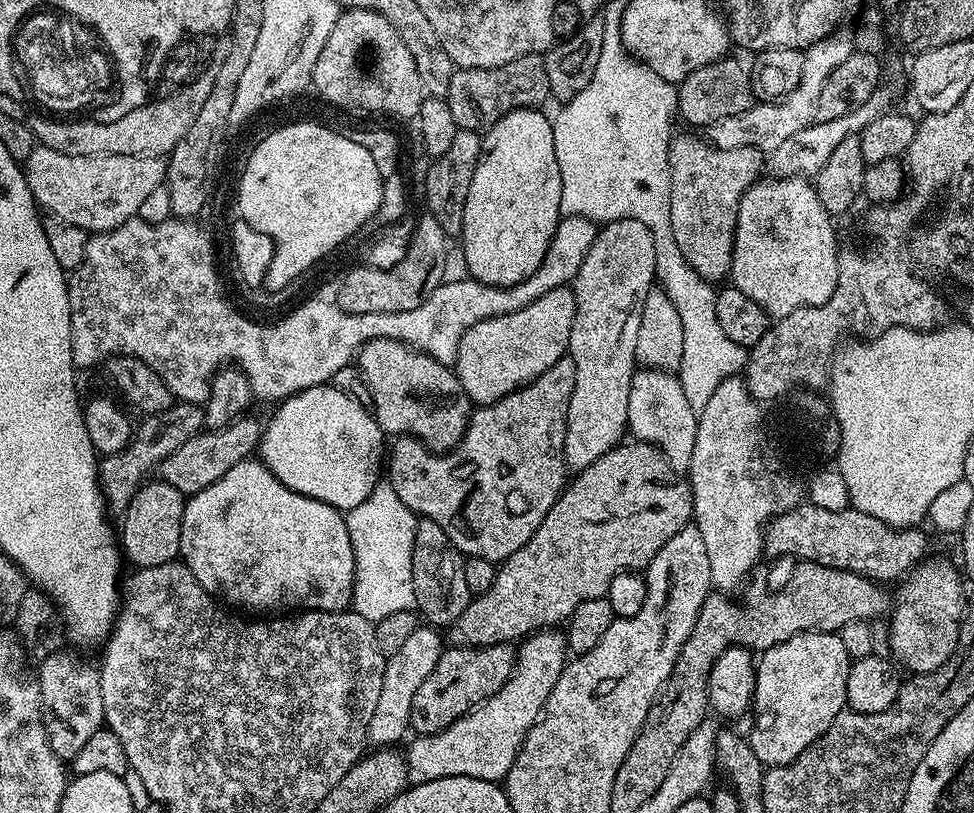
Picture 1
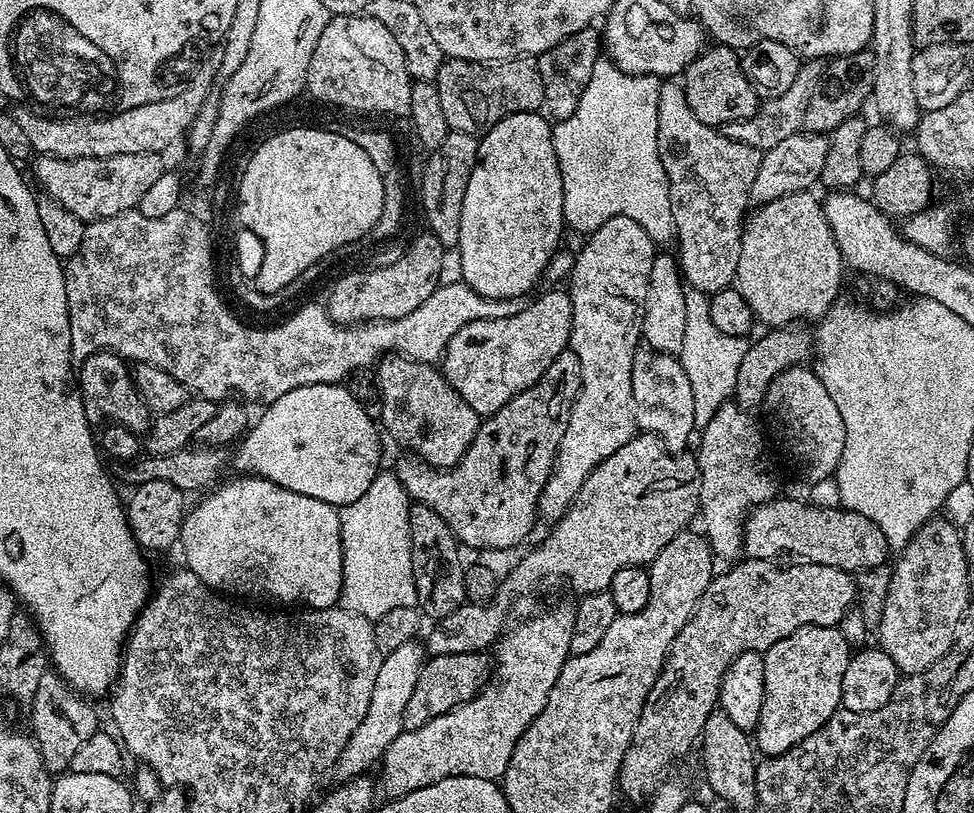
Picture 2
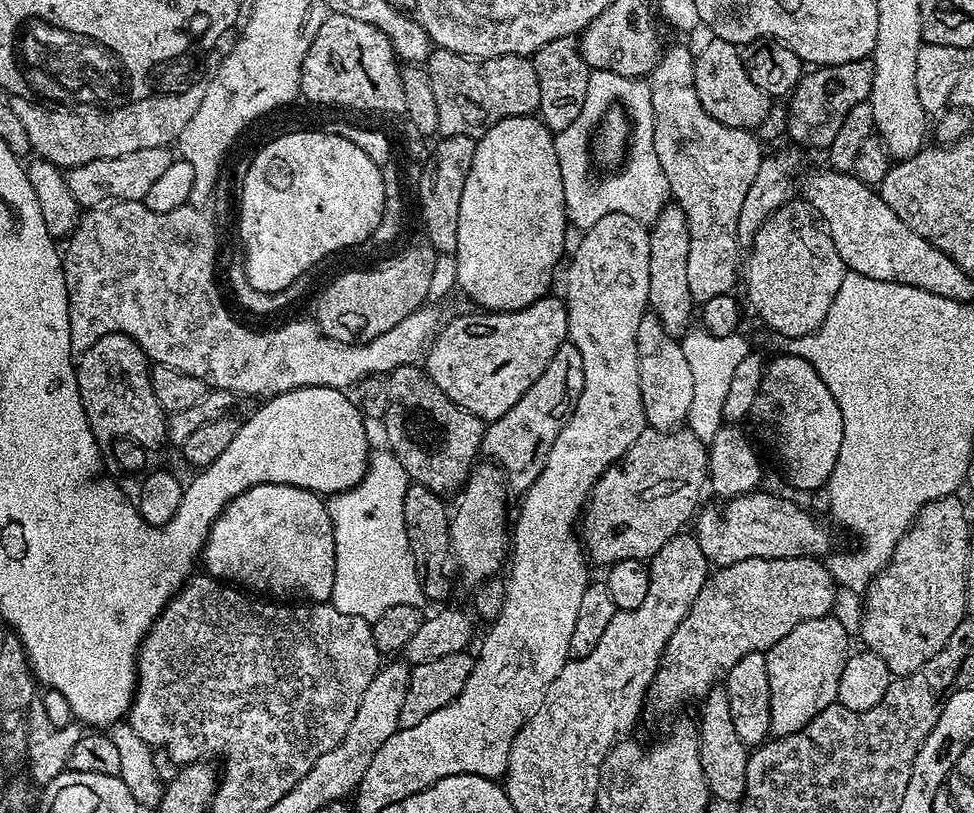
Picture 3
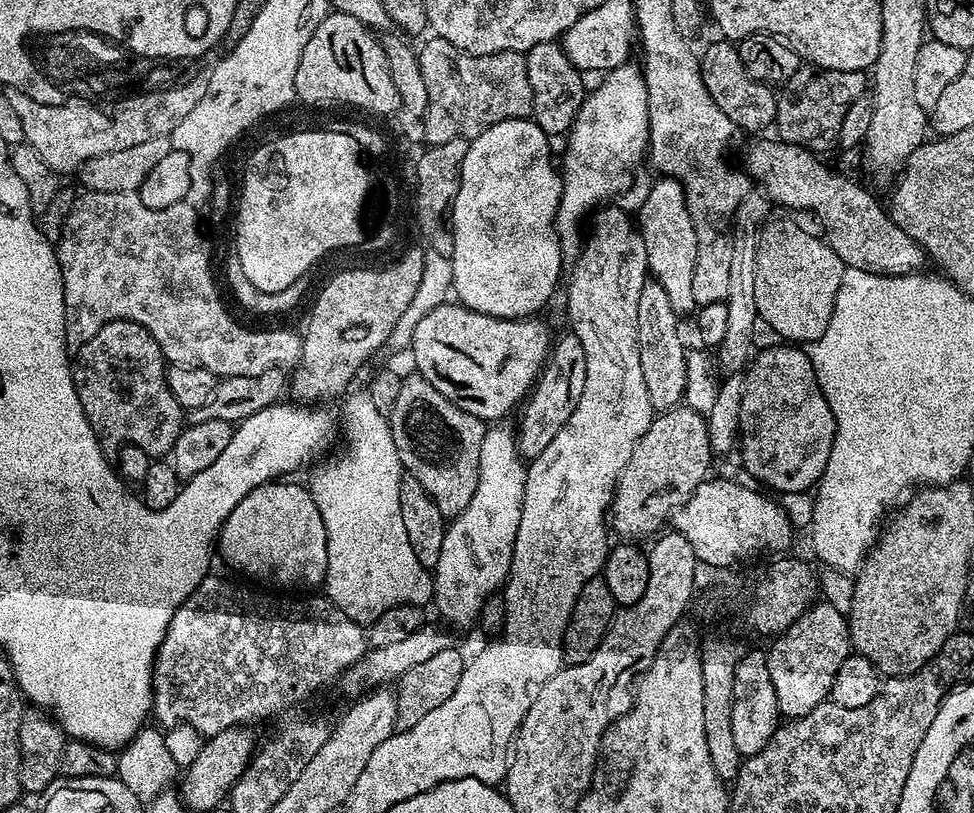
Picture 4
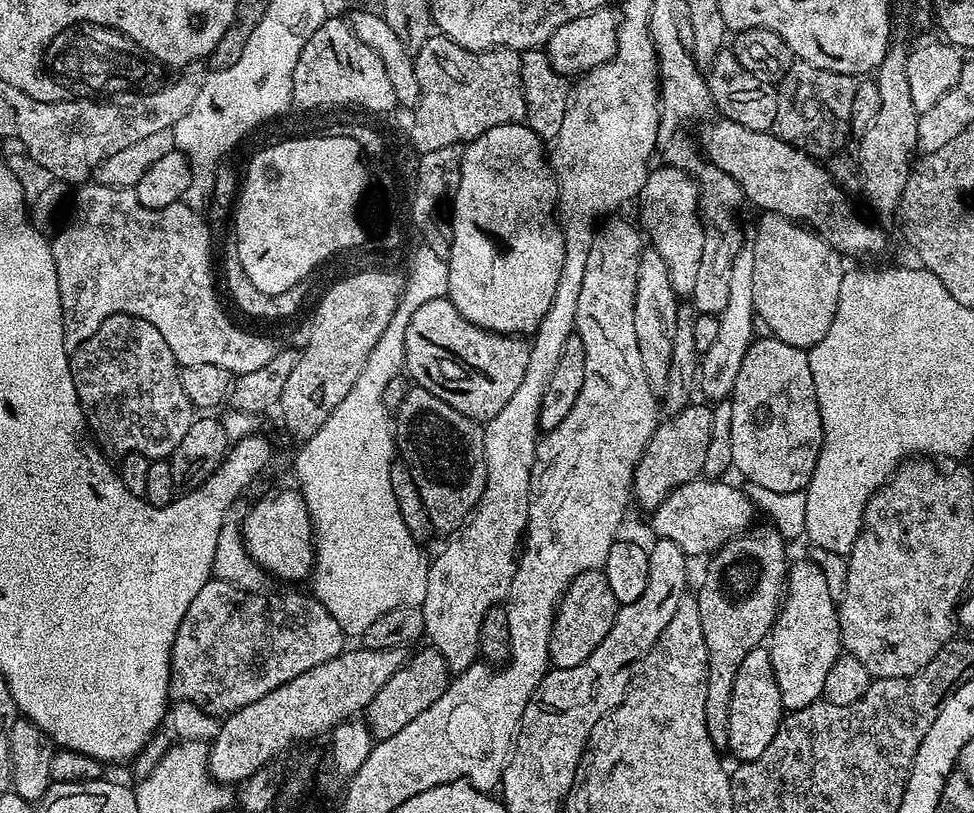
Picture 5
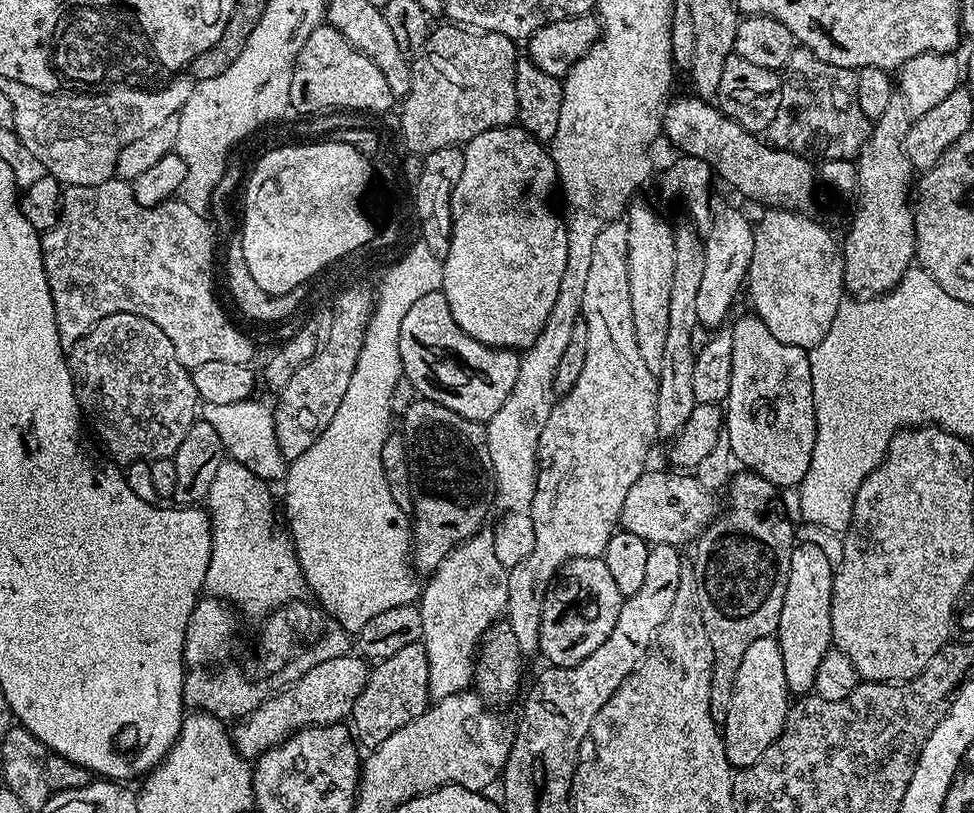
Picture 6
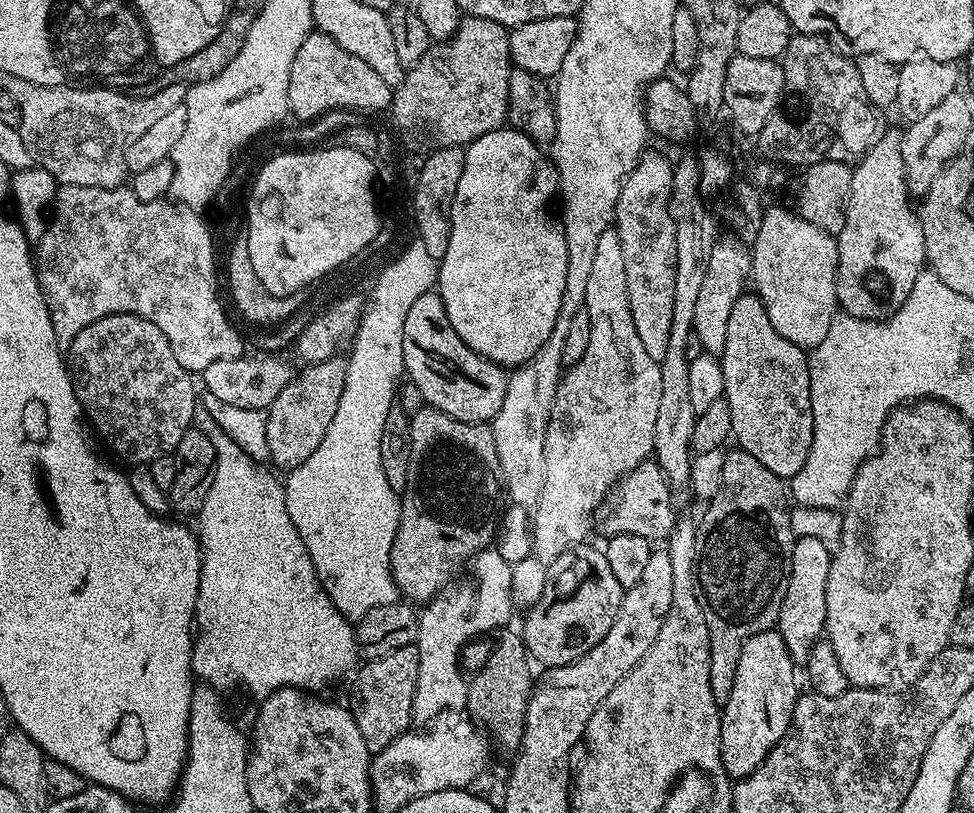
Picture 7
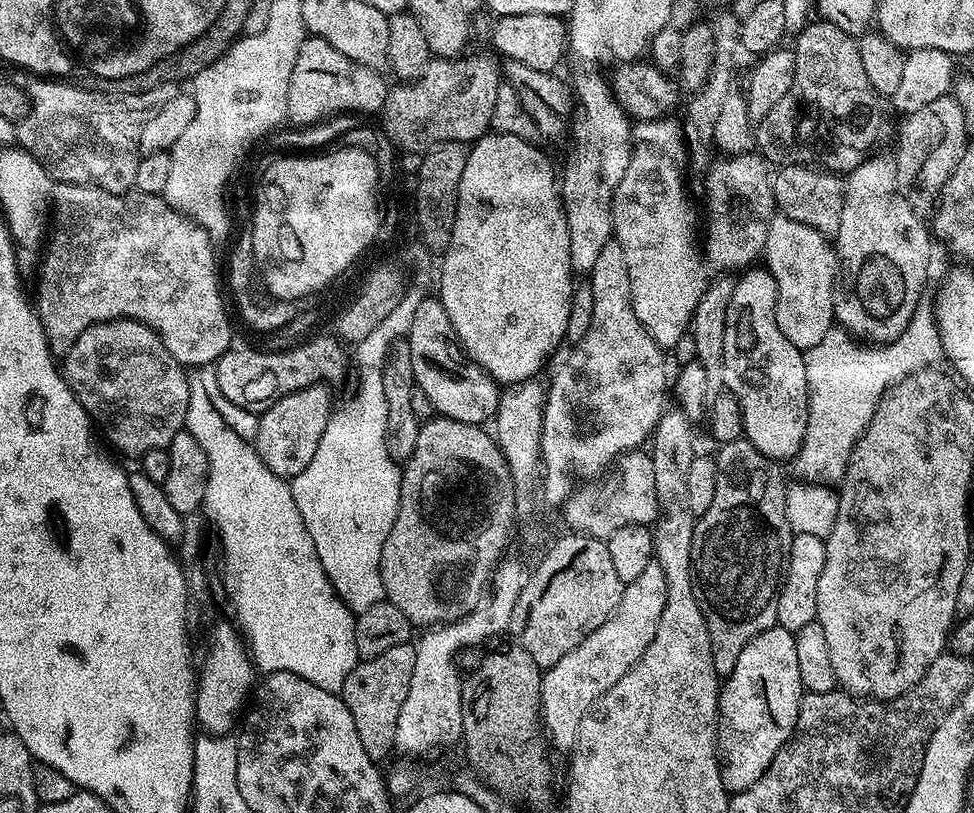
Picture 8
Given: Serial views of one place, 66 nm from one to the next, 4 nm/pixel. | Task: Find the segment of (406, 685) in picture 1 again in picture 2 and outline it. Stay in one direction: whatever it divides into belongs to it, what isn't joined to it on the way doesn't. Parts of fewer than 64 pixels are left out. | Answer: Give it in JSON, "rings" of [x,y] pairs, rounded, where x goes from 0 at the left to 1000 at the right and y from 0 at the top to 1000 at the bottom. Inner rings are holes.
{"rings":[[[430,786],[416,790],[409,795],[409,800],[393,803],[388,839],[384,841],[384,854],[380,859],[380,873],[376,873],[376,883],[368,888],[368,898],[359,903],[359,913],[355,913],[351,927],[345,934],[343,950],[344,953],[349,953],[350,961],[361,959],[385,946],[393,936],[394,924],[398,921],[400,913],[405,913],[405,908],[416,899],[417,867],[421,865],[421,854],[425,854],[425,844],[429,844],[429,831],[435,822],[436,811],[437,797]]]}

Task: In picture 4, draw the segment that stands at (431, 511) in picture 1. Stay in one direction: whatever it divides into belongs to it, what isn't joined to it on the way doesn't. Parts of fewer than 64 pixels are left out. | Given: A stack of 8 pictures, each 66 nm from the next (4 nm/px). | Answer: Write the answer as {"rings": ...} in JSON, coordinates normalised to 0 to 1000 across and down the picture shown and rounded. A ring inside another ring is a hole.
{"rings":[[[583,406],[580,413],[570,415],[563,442],[537,493],[538,508],[534,512],[534,526],[530,531],[535,561],[545,563],[556,558],[556,554],[569,544],[569,534],[573,534],[573,529],[581,524],[581,514],[589,509],[589,499],[593,499],[593,490],[598,490],[598,475],[602,475],[602,431],[598,431],[598,421],[593,421],[590,411]]]}

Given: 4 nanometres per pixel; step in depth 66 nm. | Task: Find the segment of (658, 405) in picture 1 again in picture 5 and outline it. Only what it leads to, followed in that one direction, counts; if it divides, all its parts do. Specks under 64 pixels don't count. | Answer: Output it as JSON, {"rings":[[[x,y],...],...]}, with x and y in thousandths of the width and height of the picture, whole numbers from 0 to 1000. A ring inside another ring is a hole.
{"rings":[[[665,303],[658,309],[655,322],[655,347],[651,367],[651,411],[655,415],[655,437],[659,440],[659,451],[663,454],[663,465],[670,482],[681,483],[688,465],[688,435],[692,435],[692,406],[694,405],[694,380],[696,365],[690,355],[688,337],[684,322]]]}

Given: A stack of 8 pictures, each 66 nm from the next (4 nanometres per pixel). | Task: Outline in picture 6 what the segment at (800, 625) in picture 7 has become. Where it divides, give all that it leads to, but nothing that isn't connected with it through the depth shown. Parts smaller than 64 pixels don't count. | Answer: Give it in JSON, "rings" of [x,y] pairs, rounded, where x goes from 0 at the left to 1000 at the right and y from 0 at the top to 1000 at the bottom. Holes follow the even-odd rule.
{"rings":[[[821,667],[811,681],[811,711],[807,711],[807,736],[797,771],[797,787],[803,800],[803,824],[807,824],[810,852],[830,854],[836,844],[836,831],[844,809],[855,796],[852,770],[852,740],[856,721],[856,695],[833,667]]]}

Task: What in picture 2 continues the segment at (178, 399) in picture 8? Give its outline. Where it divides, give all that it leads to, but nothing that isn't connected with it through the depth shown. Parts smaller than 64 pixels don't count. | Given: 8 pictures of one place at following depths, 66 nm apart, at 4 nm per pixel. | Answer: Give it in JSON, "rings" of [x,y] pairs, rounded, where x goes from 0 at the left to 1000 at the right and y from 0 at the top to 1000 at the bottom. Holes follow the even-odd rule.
{"rings":[[[98,433],[80,453],[80,481],[85,492],[85,504],[90,520],[129,523],[141,534],[151,533],[155,525],[156,506],[153,503],[138,471],[137,459],[130,446],[116,433]]]}

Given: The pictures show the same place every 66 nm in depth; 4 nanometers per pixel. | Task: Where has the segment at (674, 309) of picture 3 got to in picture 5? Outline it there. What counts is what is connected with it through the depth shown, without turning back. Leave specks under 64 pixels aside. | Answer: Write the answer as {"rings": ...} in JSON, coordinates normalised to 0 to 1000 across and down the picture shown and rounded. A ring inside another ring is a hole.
{"rings":[[[689,204],[677,205],[666,210],[657,235],[655,276],[663,287],[664,299],[678,314],[680,322],[684,322],[690,355],[694,358],[695,365],[706,367],[717,342],[717,327],[721,322],[725,294],[725,282],[718,262],[719,237],[715,223],[706,213]]]}

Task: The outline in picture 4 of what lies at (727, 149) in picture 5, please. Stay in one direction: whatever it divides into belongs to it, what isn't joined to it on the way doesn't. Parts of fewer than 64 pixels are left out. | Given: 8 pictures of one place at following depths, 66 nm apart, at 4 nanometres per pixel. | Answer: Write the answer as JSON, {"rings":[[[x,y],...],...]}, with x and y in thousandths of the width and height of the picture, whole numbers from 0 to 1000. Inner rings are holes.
{"rings":[[[776,170],[772,178],[769,180],[768,183],[764,187],[764,202],[762,200],[763,210],[767,212],[769,218],[773,223],[776,221],[781,232],[786,237],[790,246],[793,247],[794,252],[800,253],[801,251],[805,256],[822,256],[825,261],[835,261],[836,264],[842,269],[842,276],[846,279],[845,289],[848,292],[848,299],[854,304],[856,308],[856,312],[860,312],[860,317],[863,322],[866,322],[868,330],[876,330],[877,332],[889,332],[893,337],[906,337],[907,339],[934,339],[946,333],[945,330],[948,325],[951,325],[951,316],[947,306],[943,303],[943,298],[938,298],[938,293],[934,293],[934,288],[930,288],[930,283],[926,283],[926,278],[922,278],[916,271],[913,257],[911,255],[908,256],[902,251],[901,247],[898,246],[897,242],[894,241],[893,237],[890,236],[889,232],[886,231],[883,226],[878,226],[878,220],[875,216],[867,216],[861,209],[857,205],[854,207],[850,202],[845,202],[843,193],[839,191],[837,187],[830,186],[829,182],[824,182],[823,180],[819,180],[818,177],[807,177],[804,172],[800,170],[794,170],[794,172],[780,172],[784,170]]]}

